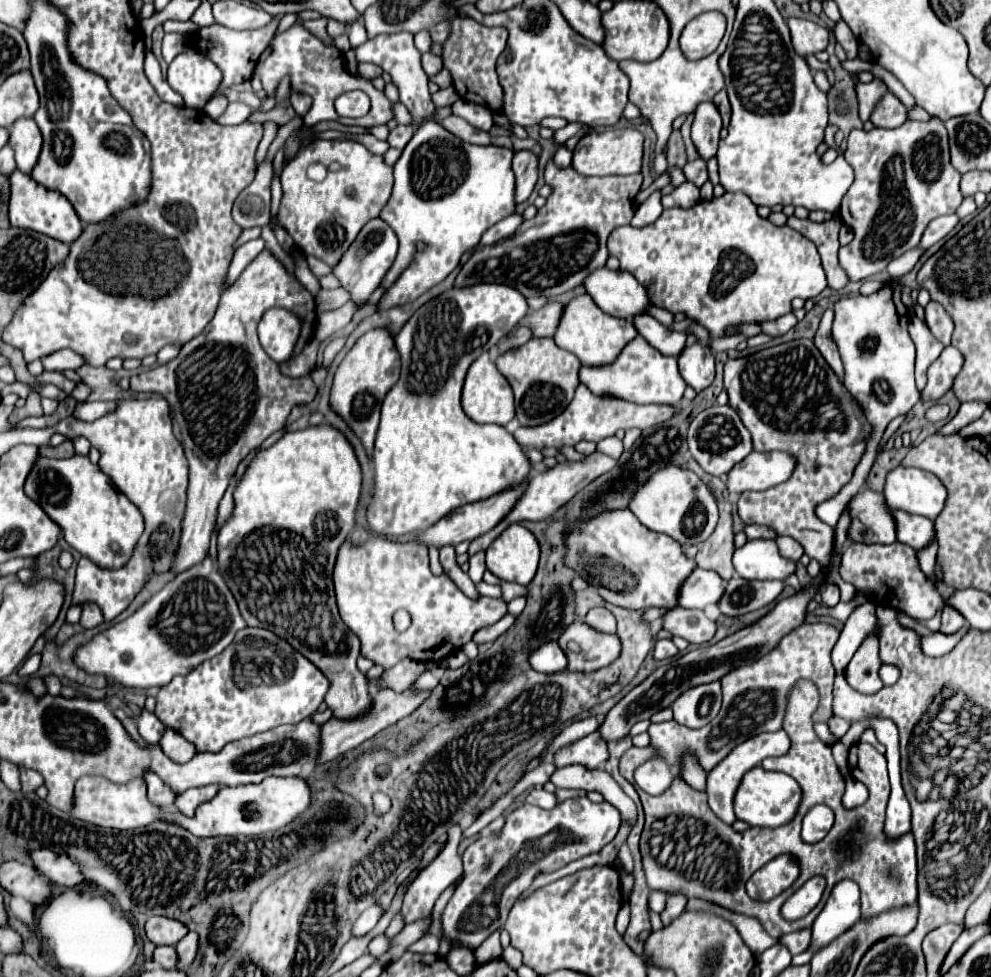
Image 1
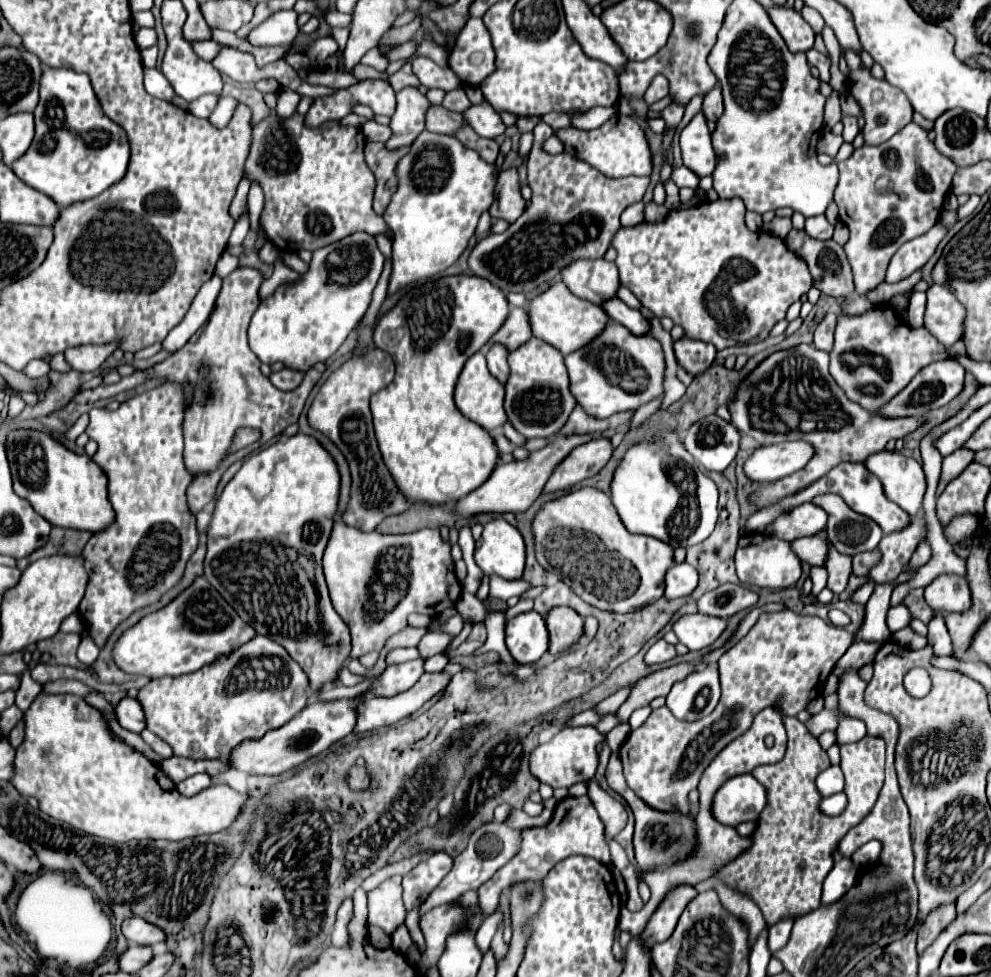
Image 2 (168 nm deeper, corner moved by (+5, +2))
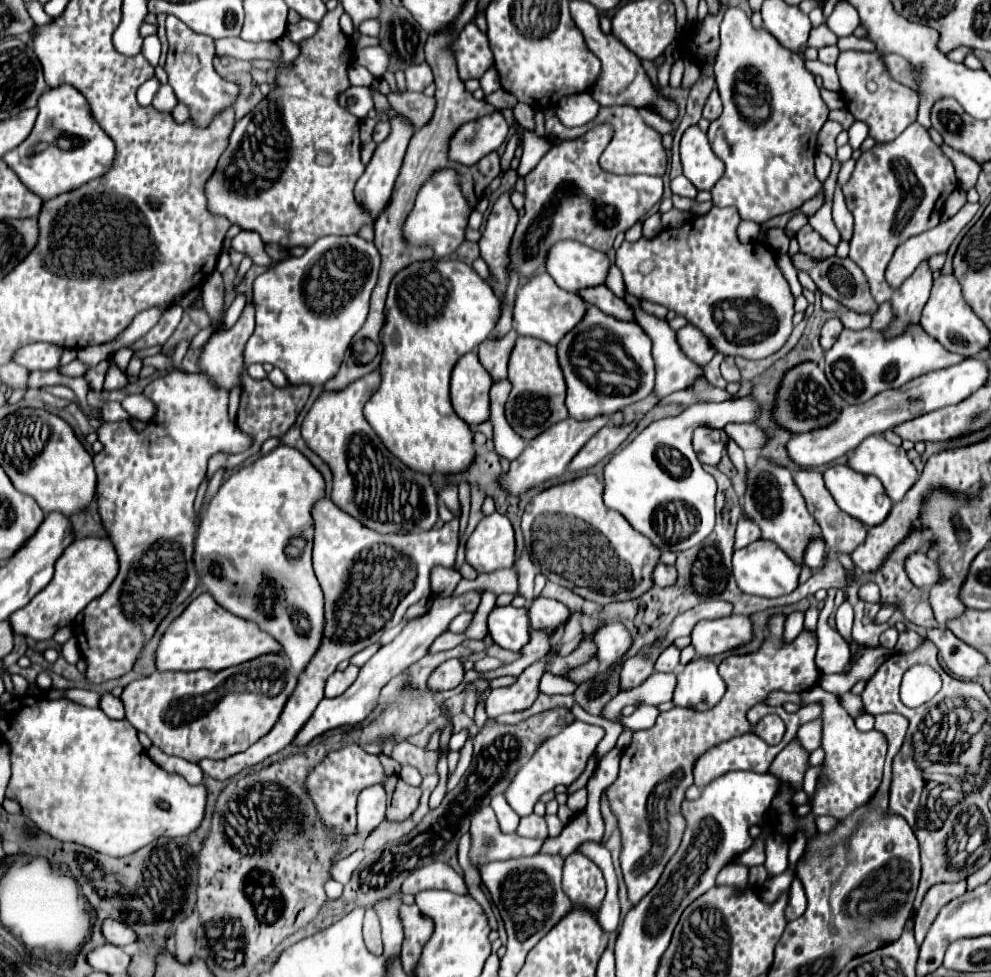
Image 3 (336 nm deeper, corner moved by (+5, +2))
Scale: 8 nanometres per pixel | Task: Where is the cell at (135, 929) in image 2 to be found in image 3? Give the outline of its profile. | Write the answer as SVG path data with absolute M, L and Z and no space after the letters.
M104 920L102 936L108 944L114 944L114 946L128 946L128 944L136 942L136 934L130 930L130 926L124 922L118 922L118 920Z

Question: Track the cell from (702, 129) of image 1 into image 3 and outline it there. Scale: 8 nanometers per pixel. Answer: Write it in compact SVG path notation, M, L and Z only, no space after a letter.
M690 126L680 142L684 176L698 188L710 190L724 174L724 162L712 152L706 134L698 126Z

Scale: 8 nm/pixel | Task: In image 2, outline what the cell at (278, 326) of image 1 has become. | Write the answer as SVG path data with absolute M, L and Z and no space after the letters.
M356 232L336 244L318 248L308 274L304 274L300 282L284 284L260 302L248 328L252 352L264 364L284 362L294 370L308 370L312 364L324 362L362 320L382 266L384 256L376 244L376 236L366 232Z

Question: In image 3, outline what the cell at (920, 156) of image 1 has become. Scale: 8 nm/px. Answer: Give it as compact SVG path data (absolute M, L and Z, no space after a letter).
M918 122L910 124L896 140L876 144L864 152L850 180L844 184L846 206L854 216L854 238L850 242L850 258L860 266L870 282L872 296L878 304L890 302L894 320L884 328L884 338L904 334L910 326L918 324L920 312L930 296L932 270L924 260L901 285L901 291L892 290L884 278L884 270L894 250L912 236L918 236L938 224L946 198L958 188L954 164L940 146L932 142L928 132Z

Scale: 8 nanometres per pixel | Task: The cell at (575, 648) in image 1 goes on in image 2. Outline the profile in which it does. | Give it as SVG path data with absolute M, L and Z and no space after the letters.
M566 606L552 608L546 618L546 626L550 632L550 650L548 652L552 656L572 648L584 634L584 618Z

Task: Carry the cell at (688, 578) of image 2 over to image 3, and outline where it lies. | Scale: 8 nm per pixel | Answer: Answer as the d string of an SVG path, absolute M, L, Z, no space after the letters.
M658 562L656 568L654 568L654 572L652 572L652 582L654 582L656 586L662 586L662 588L674 584L674 582L676 582L676 568Z

